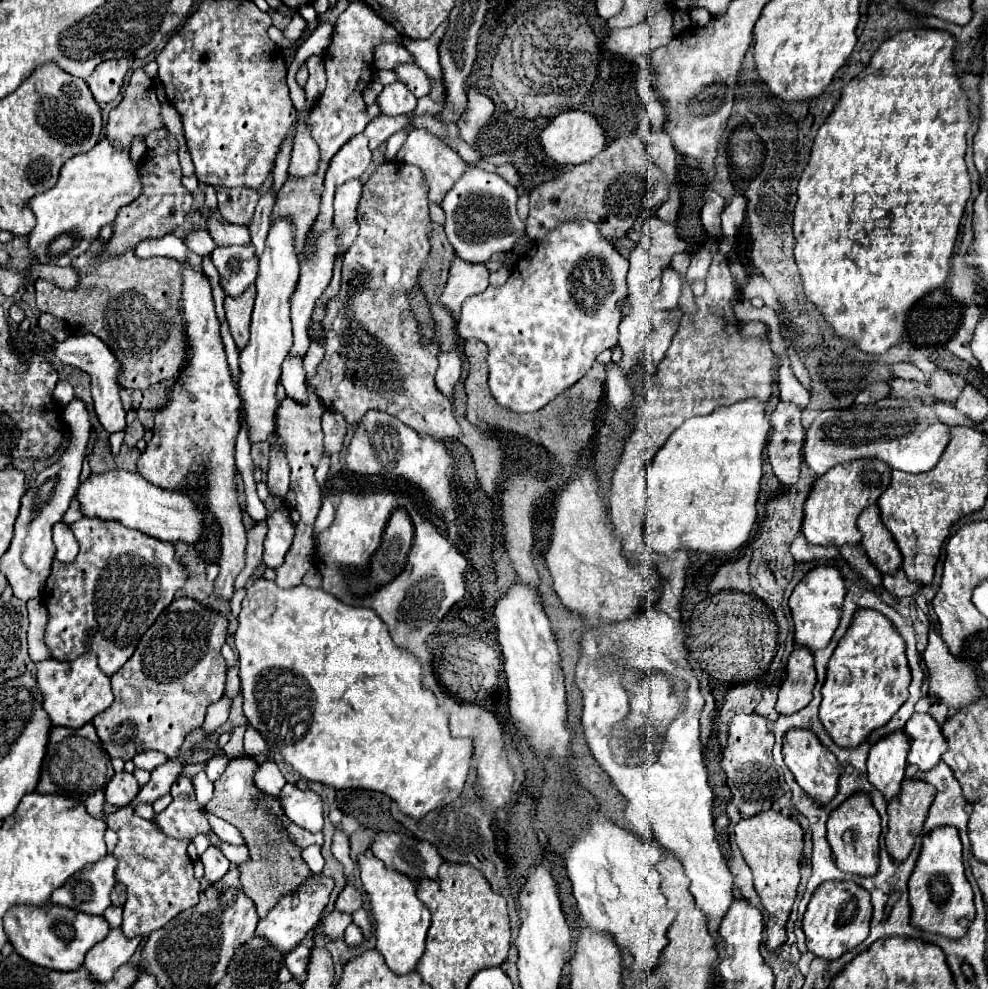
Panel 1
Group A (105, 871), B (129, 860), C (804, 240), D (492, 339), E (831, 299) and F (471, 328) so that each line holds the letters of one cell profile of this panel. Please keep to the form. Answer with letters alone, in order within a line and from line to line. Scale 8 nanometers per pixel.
A
B
C E
D F

